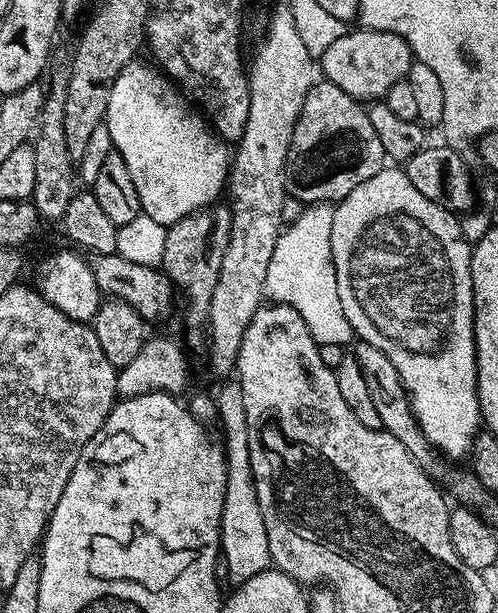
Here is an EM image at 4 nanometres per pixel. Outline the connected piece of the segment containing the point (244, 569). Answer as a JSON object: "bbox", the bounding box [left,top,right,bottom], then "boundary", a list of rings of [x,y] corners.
{"bbox":[220,434,273,585],"boundary":[[[247,434],[232,435],[226,439],[228,472],[226,473],[226,497],[222,501],[222,521],[220,522],[220,549],[222,567],[228,570],[232,585],[250,581],[258,573],[273,566],[270,540],[266,537],[266,521],[256,496],[256,482],[250,469],[250,449]]]}

